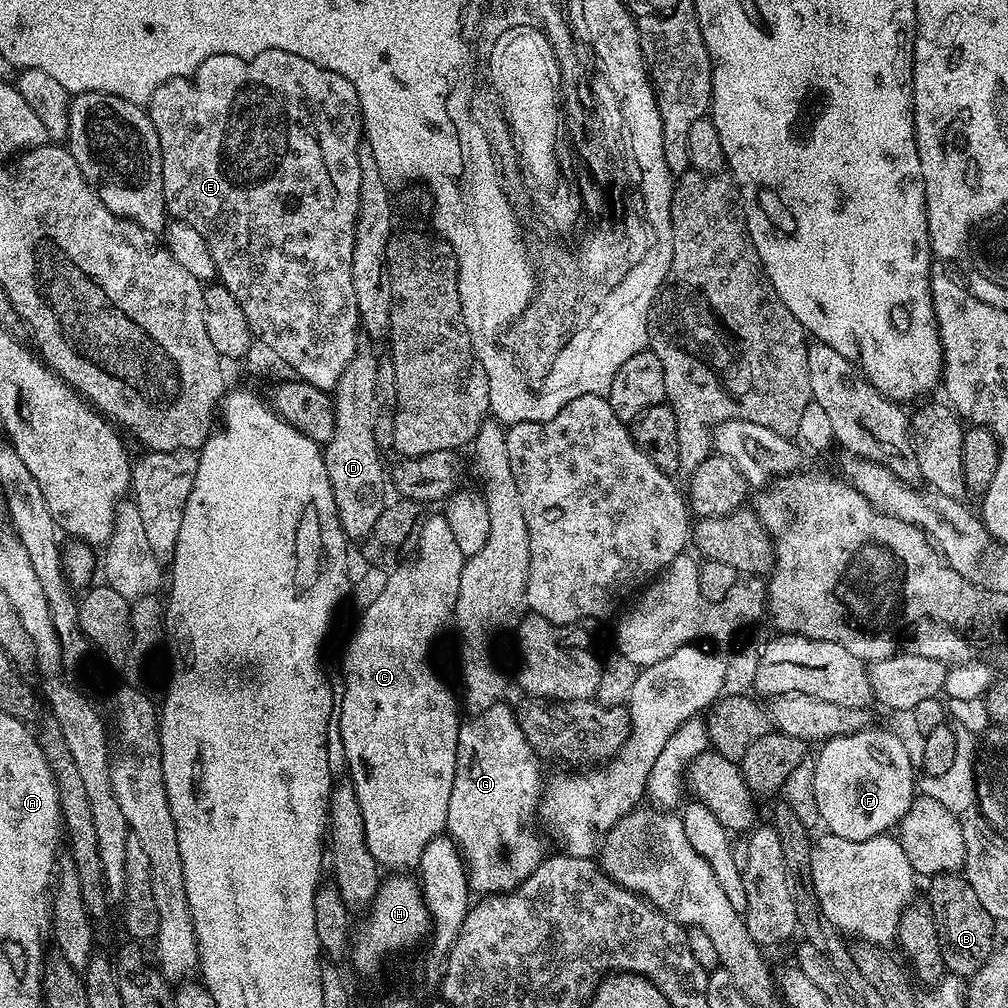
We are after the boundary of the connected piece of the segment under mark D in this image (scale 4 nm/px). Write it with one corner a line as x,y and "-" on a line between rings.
357,347
354,358
342,370
334,389
334,438
323,445
324,465
330,478
340,529
352,542
363,541
374,530
374,522
386,506
386,468
380,465
381,449
374,442
374,386
378,382
380,360
370,349

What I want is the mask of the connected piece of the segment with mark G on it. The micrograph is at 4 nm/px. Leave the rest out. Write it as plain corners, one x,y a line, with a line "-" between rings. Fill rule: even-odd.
497,702
490,706
484,712
477,712
468,720
465,719
460,725
460,733
458,734
458,754
456,755
456,773
454,774
454,786
450,794
450,806
448,807
448,823
446,825
447,835
451,836
456,847
459,848
461,856
464,857
464,867
468,873
468,886
473,893
479,894
481,897
507,892
513,888
517,888
526,878
530,878
530,874
534,874
534,870
539,867
541,861
545,859
546,852
540,849
540,844
536,841
536,836
527,828
527,824
534,820
538,812
538,805
542,795
542,779
540,780
540,768
536,765
538,761
537,749
530,746
530,742
526,738
526,734
522,734
520,729
520,721
517,713
512,712
504,705
504,702

